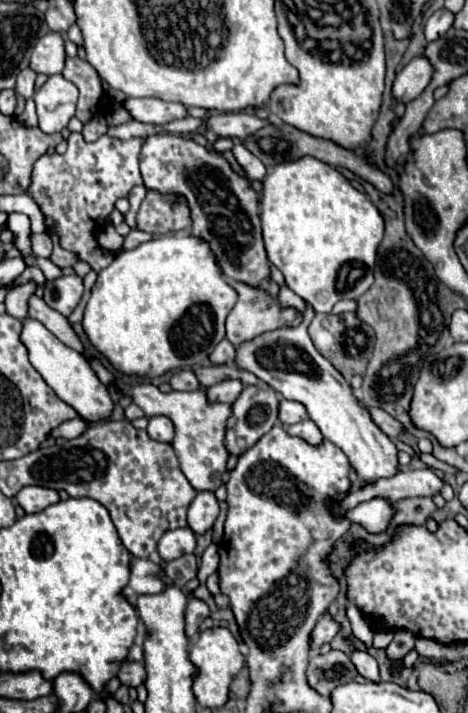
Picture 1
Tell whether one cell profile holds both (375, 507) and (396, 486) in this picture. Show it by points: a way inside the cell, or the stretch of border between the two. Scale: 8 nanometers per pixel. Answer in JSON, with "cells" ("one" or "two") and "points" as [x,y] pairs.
{"cells":"two","points":[[344,513],[356,506],[356,504],[370,500],[370,498],[382,497],[394,502]]}

